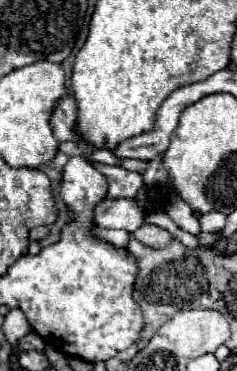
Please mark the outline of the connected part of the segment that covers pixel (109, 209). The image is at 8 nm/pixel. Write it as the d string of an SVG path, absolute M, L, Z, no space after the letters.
M105 198L95 208L95 224L99 228L125 228L135 232L143 224L143 210L133 198Z

